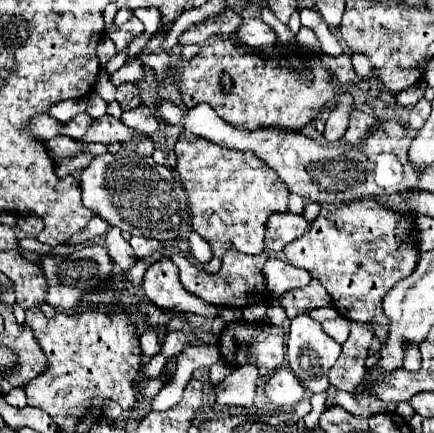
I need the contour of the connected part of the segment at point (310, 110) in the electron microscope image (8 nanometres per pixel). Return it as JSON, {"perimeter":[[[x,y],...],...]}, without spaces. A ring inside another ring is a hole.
{"perimeter":[[[217,39],[211,45],[203,45],[201,51],[191,61],[175,63],[175,83],[181,93],[181,103],[187,109],[199,103],[209,103],[221,119],[237,129],[257,131],[257,129],[281,129],[281,131],[301,131],[311,123],[321,107],[325,107],[335,97],[335,87],[331,85],[329,73],[337,77],[339,83],[351,87],[359,83],[359,75],[353,71],[349,53],[339,57],[313,55],[307,53],[305,69],[313,73],[313,83],[299,79],[295,67],[287,61],[287,53],[281,53],[279,45],[267,45],[265,49],[249,49],[247,45],[233,45],[229,39]],[[227,73],[231,77],[231,91],[221,89],[221,77]]]}

